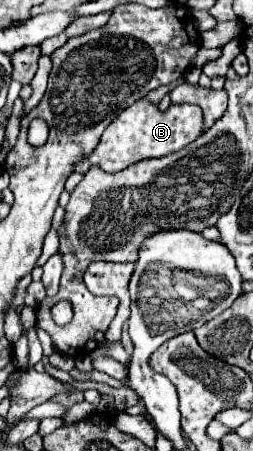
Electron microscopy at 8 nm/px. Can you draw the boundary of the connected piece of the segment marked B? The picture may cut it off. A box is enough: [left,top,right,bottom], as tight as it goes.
[75,97,203,175]

